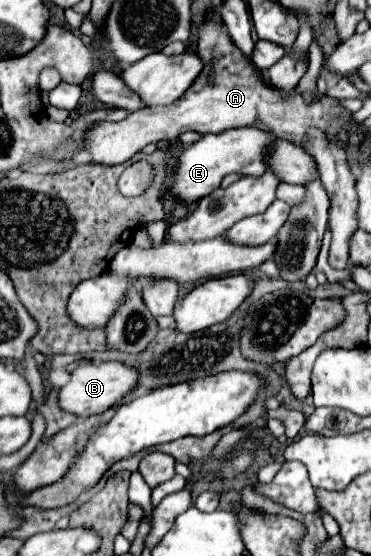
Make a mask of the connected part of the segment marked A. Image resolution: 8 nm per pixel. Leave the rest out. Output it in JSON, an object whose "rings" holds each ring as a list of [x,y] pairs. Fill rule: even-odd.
{"rings":[[[204,20],[196,54],[204,64],[202,76],[198,76],[198,80],[194,80],[196,84],[190,86],[174,104],[140,108],[122,122],[100,122],[84,132],[84,150],[92,154],[92,162],[108,166],[122,164],[136,152],[140,152],[146,144],[172,140],[188,130],[208,134],[224,132],[230,128],[256,126],[264,132],[272,132],[276,138],[302,144],[304,132],[310,126],[316,126],[328,134],[328,140],[332,140],[332,144],[340,146],[336,138],[340,126],[346,126],[346,130],[354,126],[350,124],[350,112],[344,110],[334,98],[314,92],[318,100],[314,104],[306,104],[300,90],[280,90],[266,84],[264,78],[254,72],[250,60],[246,60],[246,56],[234,46],[222,20]]]}

